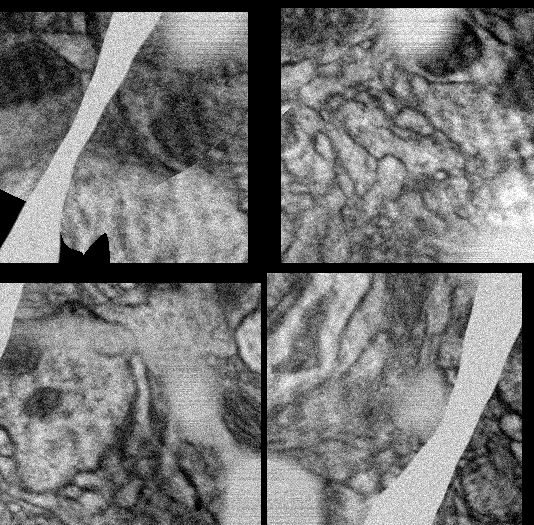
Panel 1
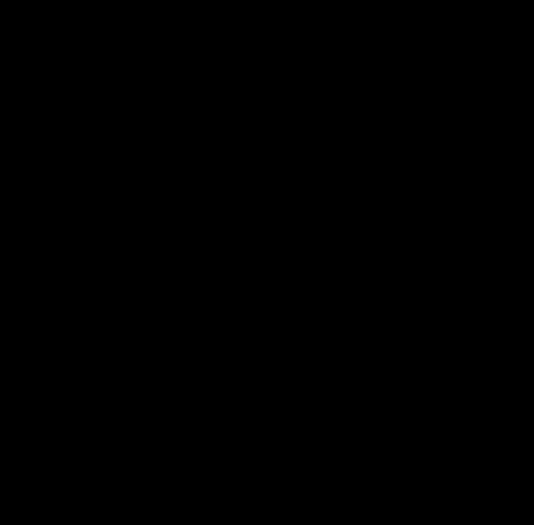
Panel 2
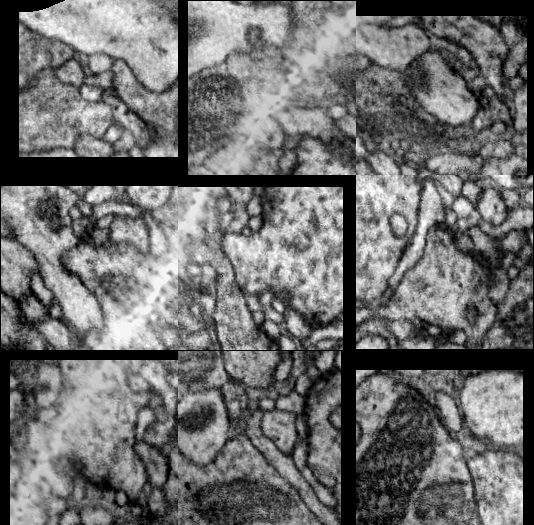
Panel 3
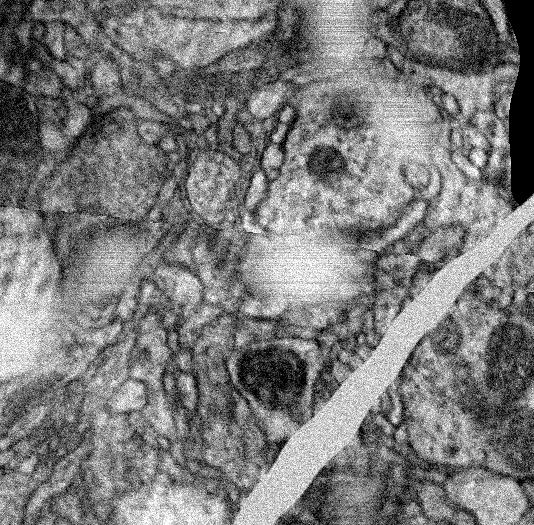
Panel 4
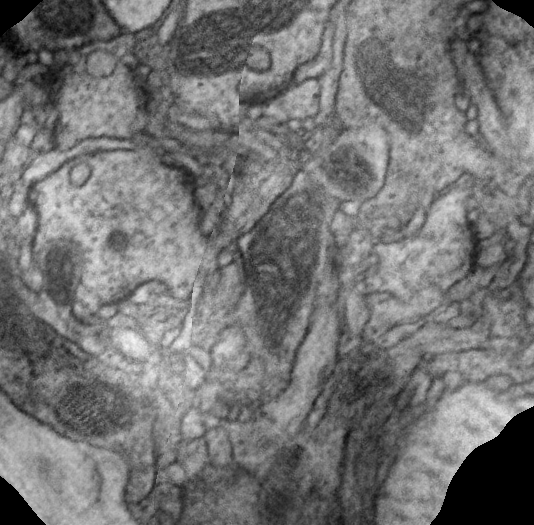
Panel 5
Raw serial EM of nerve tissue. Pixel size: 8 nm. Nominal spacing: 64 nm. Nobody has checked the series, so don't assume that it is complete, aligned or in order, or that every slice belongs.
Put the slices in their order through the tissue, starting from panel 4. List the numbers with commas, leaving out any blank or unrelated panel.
4, 1, 5, 3

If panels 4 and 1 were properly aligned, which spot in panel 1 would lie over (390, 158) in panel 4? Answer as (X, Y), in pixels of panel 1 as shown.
(84, 352)

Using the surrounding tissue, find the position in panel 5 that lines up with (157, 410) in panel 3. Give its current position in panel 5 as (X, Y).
(377, 231)

